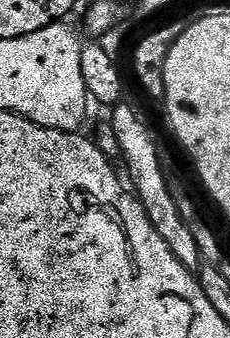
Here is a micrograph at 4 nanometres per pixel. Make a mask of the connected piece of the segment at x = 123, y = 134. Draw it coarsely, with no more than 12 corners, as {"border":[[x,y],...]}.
{"border":[[123,101],[111,129],[128,184],[153,229],[187,268],[199,246],[167,185],[157,145]]}

